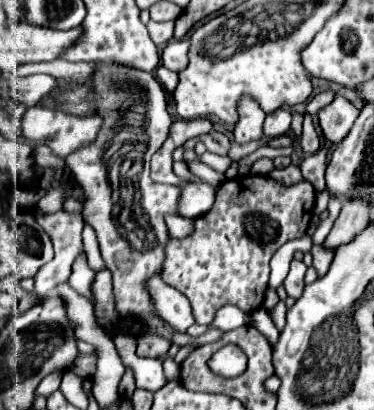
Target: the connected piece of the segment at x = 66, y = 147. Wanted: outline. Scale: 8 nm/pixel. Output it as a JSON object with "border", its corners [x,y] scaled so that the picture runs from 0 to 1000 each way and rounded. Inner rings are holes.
{"border":[[[80,261],[59,290],[59,324],[80,344],[134,339],[128,359],[160,383],[187,378],[219,349],[251,344],[273,315],[278,290],[251,280],[235,290],[209,290],[198,280],[166,280],[160,271],[123,271]]]}

